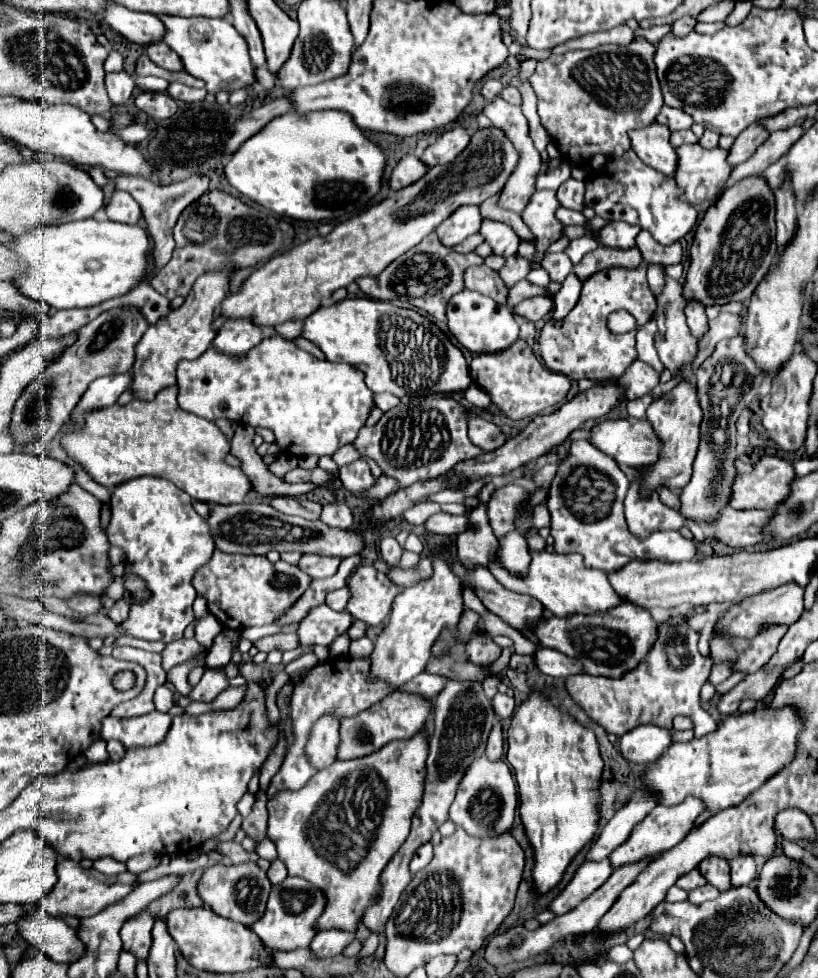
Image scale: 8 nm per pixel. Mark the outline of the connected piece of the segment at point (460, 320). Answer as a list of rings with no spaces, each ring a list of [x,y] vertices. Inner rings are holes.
[[[464,290],[448,302],[446,322],[456,340],[474,354],[496,354],[518,340],[518,322],[514,320],[512,310],[472,290]]]

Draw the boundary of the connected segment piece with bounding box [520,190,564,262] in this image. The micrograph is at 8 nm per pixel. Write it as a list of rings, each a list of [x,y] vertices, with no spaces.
[[[538,190],[532,194],[532,200],[528,202],[528,208],[520,214],[522,220],[528,224],[530,232],[534,234],[534,260],[542,262],[548,246],[562,238],[564,226],[560,220],[556,220],[556,208],[560,202],[556,200],[556,192],[552,190]]]

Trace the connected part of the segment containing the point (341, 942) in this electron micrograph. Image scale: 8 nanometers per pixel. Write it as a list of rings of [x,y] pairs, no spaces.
[[[332,928],[328,932],[318,932],[310,944],[310,950],[320,958],[332,958],[336,954],[342,954],[352,940],[354,932],[340,932]]]

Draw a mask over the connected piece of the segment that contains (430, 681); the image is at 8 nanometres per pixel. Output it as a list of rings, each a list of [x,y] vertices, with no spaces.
[[[420,674],[416,678],[412,678],[408,684],[404,684],[406,692],[416,692],[428,698],[436,698],[440,694],[440,690],[444,688],[446,678],[442,676],[434,676],[434,674]]]

